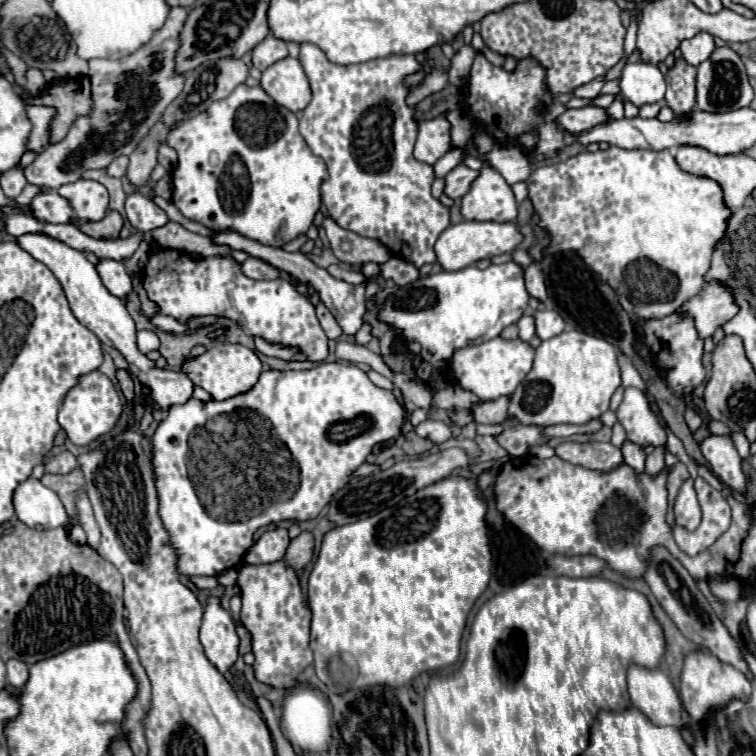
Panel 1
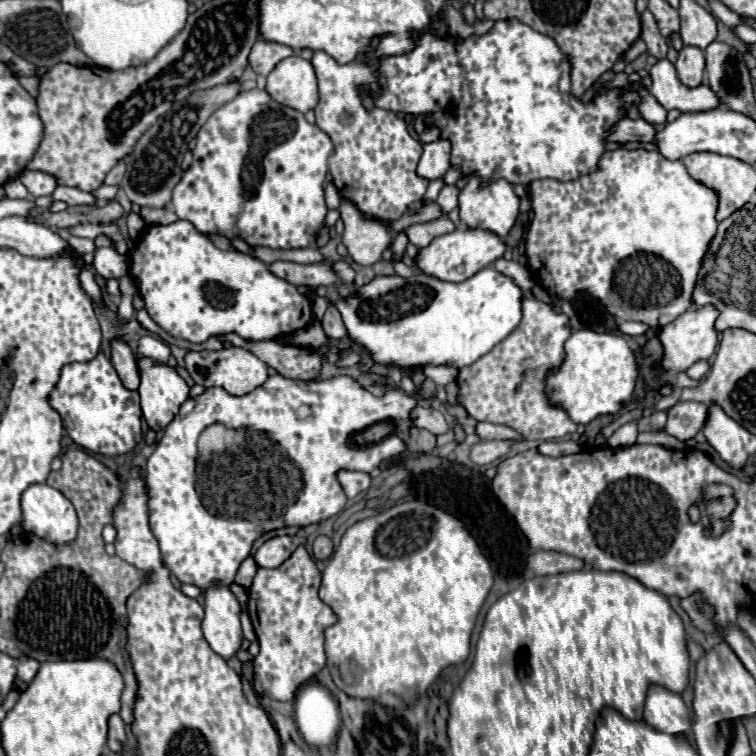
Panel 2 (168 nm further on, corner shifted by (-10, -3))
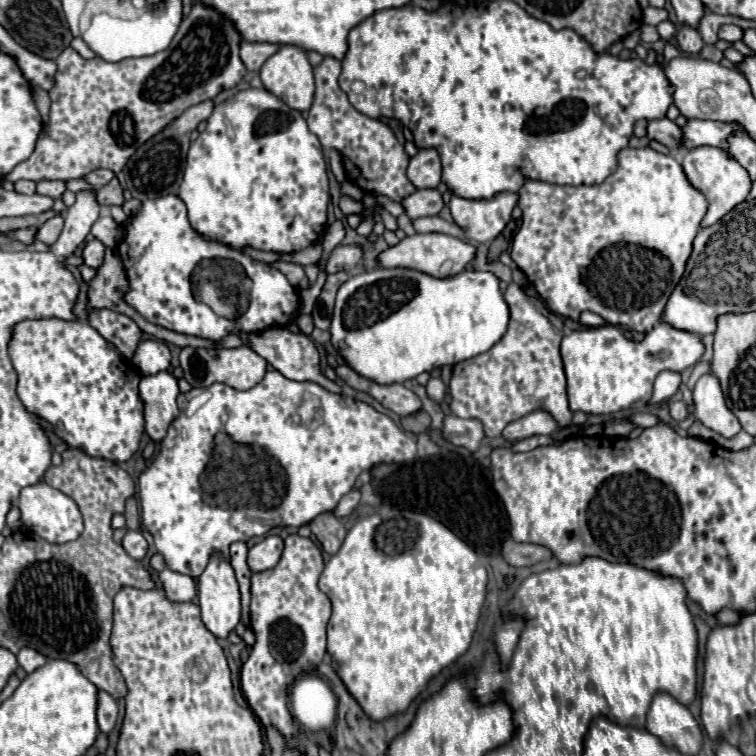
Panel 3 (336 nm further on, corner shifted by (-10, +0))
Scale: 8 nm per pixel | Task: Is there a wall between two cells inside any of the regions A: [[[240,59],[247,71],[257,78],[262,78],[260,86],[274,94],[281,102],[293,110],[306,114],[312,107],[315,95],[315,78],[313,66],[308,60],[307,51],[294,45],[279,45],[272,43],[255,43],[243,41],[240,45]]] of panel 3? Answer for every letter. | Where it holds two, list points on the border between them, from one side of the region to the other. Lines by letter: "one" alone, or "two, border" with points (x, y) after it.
A: two, border (280, 45), (259, 68), (257, 74)

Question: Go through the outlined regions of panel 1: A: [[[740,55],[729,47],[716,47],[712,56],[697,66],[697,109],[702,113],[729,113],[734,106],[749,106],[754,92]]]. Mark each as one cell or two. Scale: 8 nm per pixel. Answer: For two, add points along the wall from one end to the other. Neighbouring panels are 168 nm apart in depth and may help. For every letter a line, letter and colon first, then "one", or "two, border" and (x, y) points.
A: one

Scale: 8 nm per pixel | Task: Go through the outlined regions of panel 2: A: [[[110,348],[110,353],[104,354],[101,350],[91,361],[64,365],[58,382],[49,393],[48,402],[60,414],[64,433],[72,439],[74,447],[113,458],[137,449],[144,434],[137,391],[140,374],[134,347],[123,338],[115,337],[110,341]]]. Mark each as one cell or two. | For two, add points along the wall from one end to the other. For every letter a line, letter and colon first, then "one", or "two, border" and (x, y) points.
A: two, border (108, 354), (113, 369), (121, 382), (127, 388), (136, 390)

